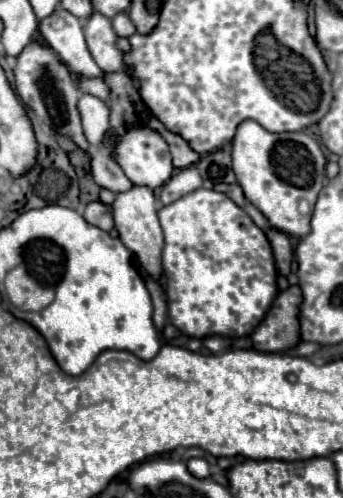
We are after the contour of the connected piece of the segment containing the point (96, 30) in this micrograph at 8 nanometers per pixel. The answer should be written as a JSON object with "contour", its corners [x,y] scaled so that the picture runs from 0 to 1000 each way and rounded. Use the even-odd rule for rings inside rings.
{"contour":[[[274,24],[245,52],[245,72],[257,100],[280,129],[297,137],[297,145],[344,145],[362,137],[356,104],[338,96],[344,72],[327,56],[321,36],[292,24]]]}

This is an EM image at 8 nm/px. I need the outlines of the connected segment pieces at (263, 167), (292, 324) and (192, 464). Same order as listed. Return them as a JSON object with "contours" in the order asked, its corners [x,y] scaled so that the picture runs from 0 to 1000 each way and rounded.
{"contours":[[[[711,241],[688,273],[676,281],[676,337],[688,349],[694,369],[711,382],[711,394],[723,406],[735,406],[787,446],[793,458],[822,462],[845,474],[886,478],[904,466],[904,442],[910,442],[910,418],[921,410],[921,394],[939,382],[939,357],[950,357],[950,317],[939,309],[933,289],[898,273],[892,265],[822,265],[822,269],[793,269],[776,257],[764,257],[741,241]]],[[[875,574],[816,586],[776,639],[729,675],[741,699],[758,707],[834,707],[875,691],[875,610]]],[[[554,920],[548,928],[542,928],[542,940],[548,940],[548,948],[560,948],[560,956],[571,956],[571,960],[612,960],[612,936],[606,936],[606,928],[595,924],[595,920]]]]}

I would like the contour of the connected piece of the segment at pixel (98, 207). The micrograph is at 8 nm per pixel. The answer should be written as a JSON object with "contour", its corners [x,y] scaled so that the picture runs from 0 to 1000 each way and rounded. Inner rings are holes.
{"contour":[[[262,406],[245,422],[245,442],[257,442],[262,450],[286,454],[292,462],[309,462],[321,466],[332,458],[332,446],[327,446],[327,426],[309,410],[297,406]]]}

